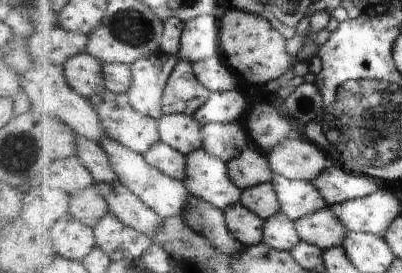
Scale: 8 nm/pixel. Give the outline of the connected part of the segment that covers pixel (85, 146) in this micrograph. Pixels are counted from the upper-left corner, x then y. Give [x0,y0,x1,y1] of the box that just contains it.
[78,136,120,186]

